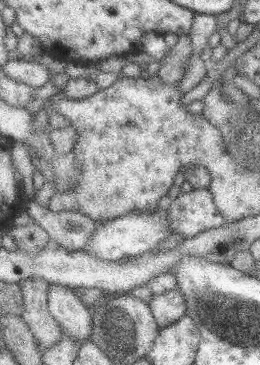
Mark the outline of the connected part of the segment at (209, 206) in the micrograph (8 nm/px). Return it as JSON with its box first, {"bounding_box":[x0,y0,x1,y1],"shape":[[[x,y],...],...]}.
{"bounding_box":[167,188,227,239],"shape":[[[209,188],[193,189],[191,192],[176,196],[168,204],[167,210],[172,231],[181,233],[186,239],[195,238],[197,234],[206,229],[220,228],[227,223],[225,216],[219,211],[214,195]]]}

